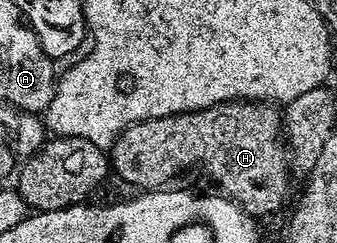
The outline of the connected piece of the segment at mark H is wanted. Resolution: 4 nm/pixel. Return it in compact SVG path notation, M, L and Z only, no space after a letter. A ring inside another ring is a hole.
M231 99L228 103L218 103L212 107L206 107L200 111L186 111L180 115L170 115L169 117L157 117L156 119L146 119L140 123L134 123L126 127L120 135L117 136L115 142L109 148L109 163L115 171L127 183L139 187L135 189L163 189L168 186L170 179L178 177L182 171L204 171L205 174L211 175L211 179L216 183L218 190L222 192L226 198L232 203L239 204L246 215L262 217L270 211L275 211L287 199L287 190L291 187L292 176L289 174L289 155L285 150L285 124L278 106L270 103L256 103L245 99Z

